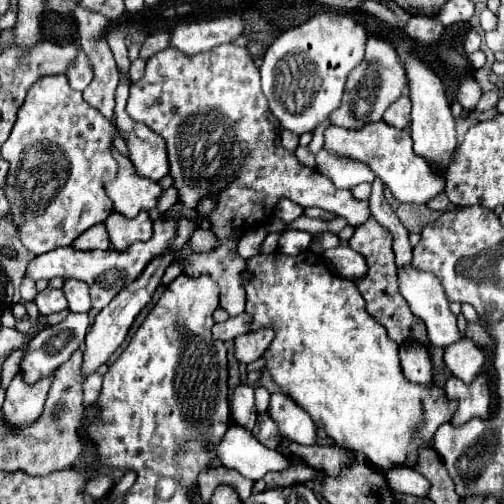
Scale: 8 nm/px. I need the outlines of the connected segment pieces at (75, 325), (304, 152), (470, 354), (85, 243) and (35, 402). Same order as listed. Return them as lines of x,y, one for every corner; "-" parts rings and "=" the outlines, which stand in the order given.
68,313
68,317
62,323
50,329
42,329
38,337
30,341
24,361
20,365
26,381
34,383
36,379
50,375
64,361
68,361
72,353
84,343
88,327
88,313
=
298,146
295,151
295,155
298,158
299,162
307,167
315,168
315,156
308,149
308,146
=
462,337
462,341
446,347
444,363
454,377
470,385
484,369
484,353
472,343
472,339
=
98,223
92,229
88,229
86,233
82,233
76,241
74,241
74,249
82,249
82,251
92,251
92,249
102,249
106,251
110,247
110,237
106,233
106,225
=
18,373
10,381
6,391
6,401
2,405
4,421
12,427
34,423
44,409
44,401
52,381
54,373
50,377
44,377
42,381
36,381
34,385
26,385
26,381
22,381
22,373

